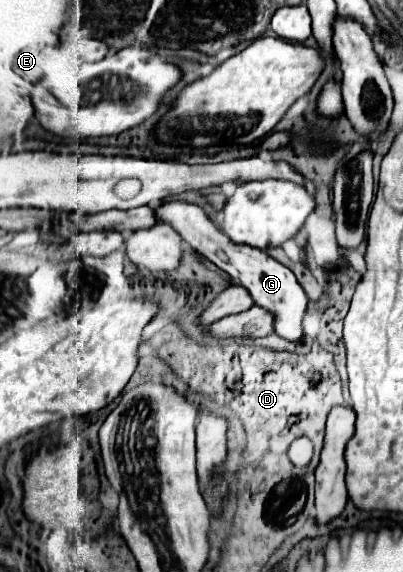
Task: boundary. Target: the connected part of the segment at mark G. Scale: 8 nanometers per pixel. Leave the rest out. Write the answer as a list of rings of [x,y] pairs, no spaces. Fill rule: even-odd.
[[[167,202],[167,204],[153,208],[153,214],[155,214],[157,222],[173,226],[183,236],[183,240],[187,244],[191,244],[191,248],[195,248],[199,254],[203,254],[207,260],[211,260],[217,268],[227,272],[233,282],[237,280],[237,284],[247,288],[247,292],[251,294],[251,298],[255,300],[257,306],[271,310],[271,314],[275,314],[275,332],[279,336],[283,336],[287,340],[301,340],[301,336],[303,336],[301,318],[303,318],[303,312],[307,310],[307,296],[305,296],[303,288],[299,286],[295,274],[287,266],[269,258],[263,250],[255,250],[251,246],[231,242],[207,218],[207,214],[201,206],[187,204],[187,202]]]

